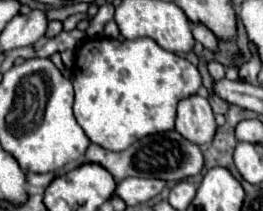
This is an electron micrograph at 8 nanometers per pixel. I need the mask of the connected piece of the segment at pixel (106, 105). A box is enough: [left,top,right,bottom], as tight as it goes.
[72,38,202,150]

